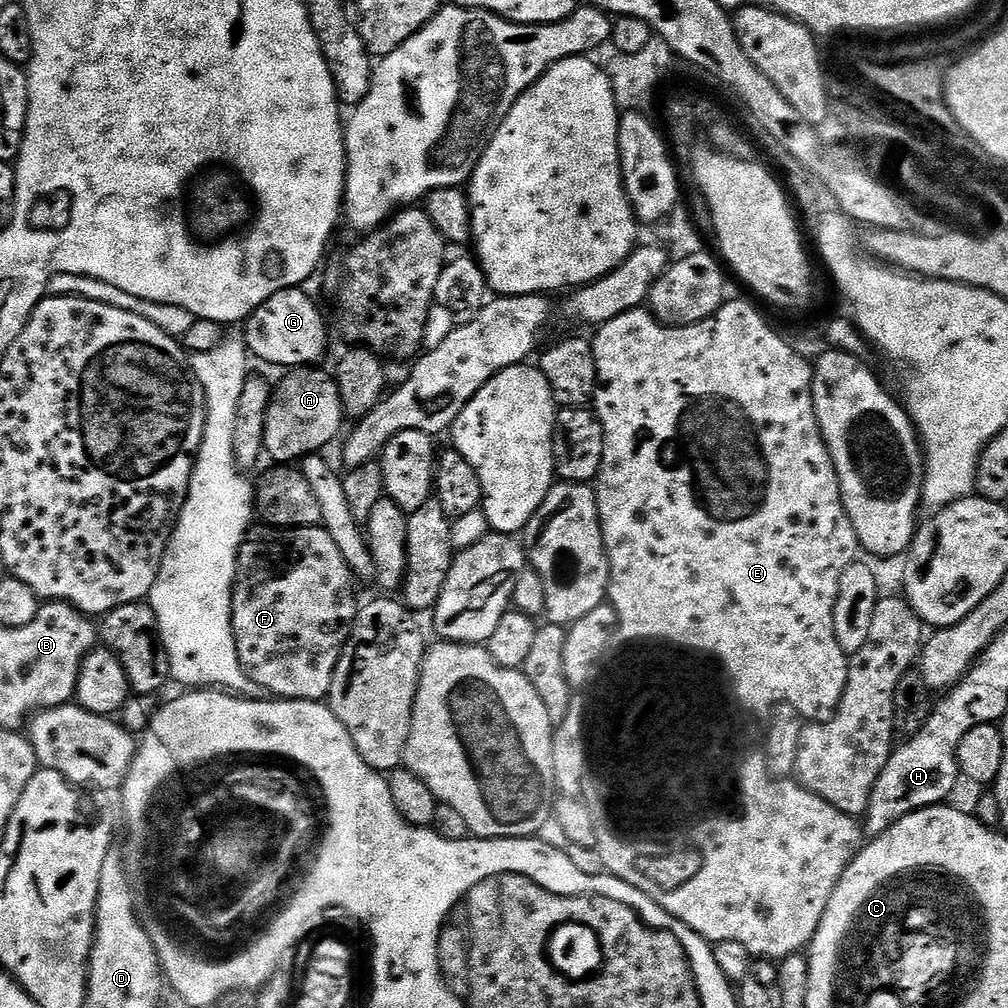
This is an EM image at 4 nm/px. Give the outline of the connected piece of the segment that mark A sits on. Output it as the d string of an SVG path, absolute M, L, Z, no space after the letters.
M312 366L297 368L289 371L280 385L275 385L266 414L264 451L276 459L273 461L277 465L288 466L324 450L346 421L339 384L331 375L316 371L320 370Z

